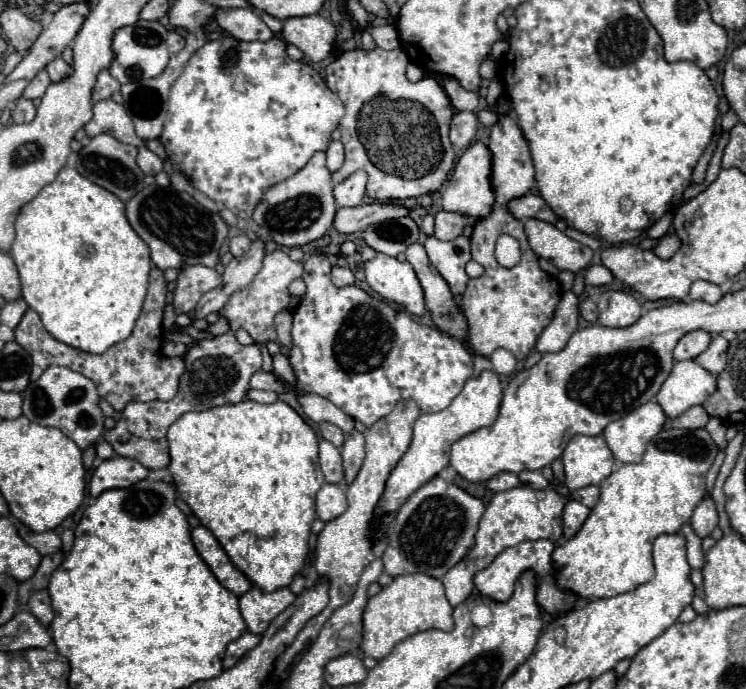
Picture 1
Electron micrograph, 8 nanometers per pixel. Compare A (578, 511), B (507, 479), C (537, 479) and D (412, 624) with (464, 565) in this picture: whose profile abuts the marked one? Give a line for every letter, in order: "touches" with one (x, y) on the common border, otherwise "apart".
A: touches (562, 518)
B: touches (507, 489)
C: touches (534, 487)
D: touches (445, 593)

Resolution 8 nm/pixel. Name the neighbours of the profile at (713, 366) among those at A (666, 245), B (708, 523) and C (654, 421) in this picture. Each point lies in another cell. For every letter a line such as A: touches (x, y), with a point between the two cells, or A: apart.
A: apart
B: apart
C: apart

